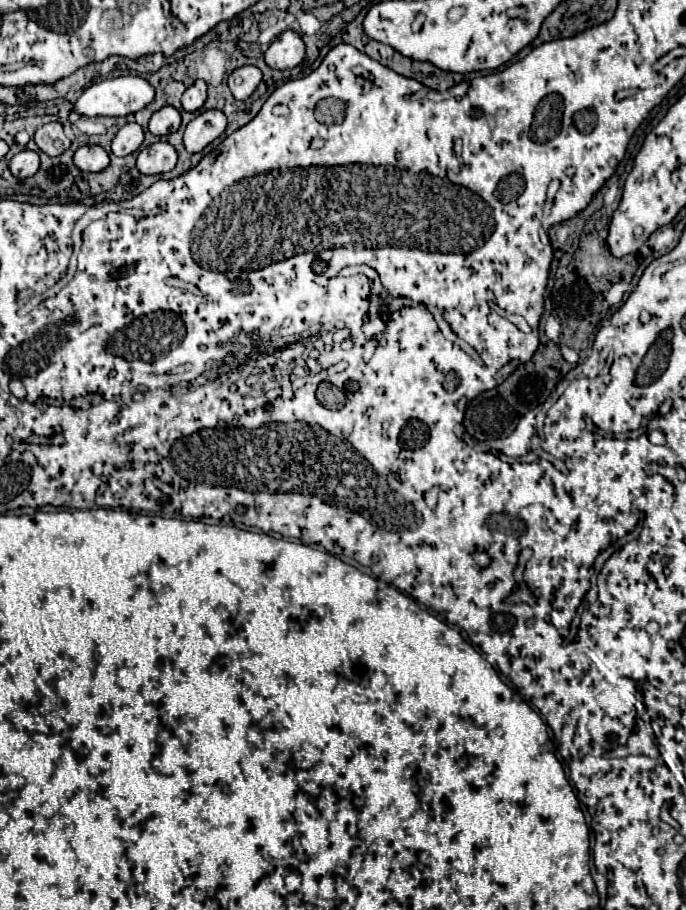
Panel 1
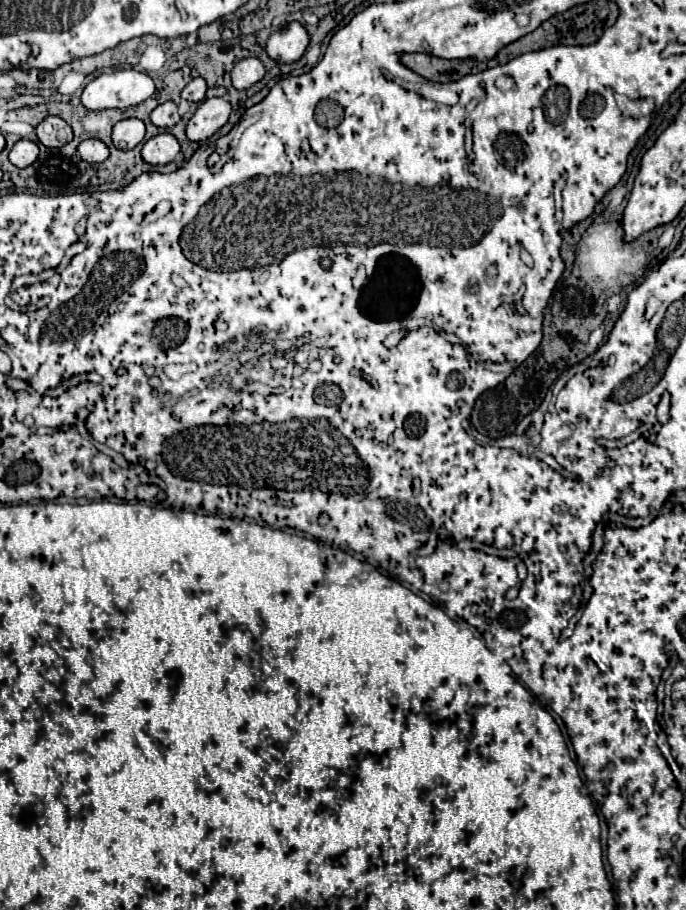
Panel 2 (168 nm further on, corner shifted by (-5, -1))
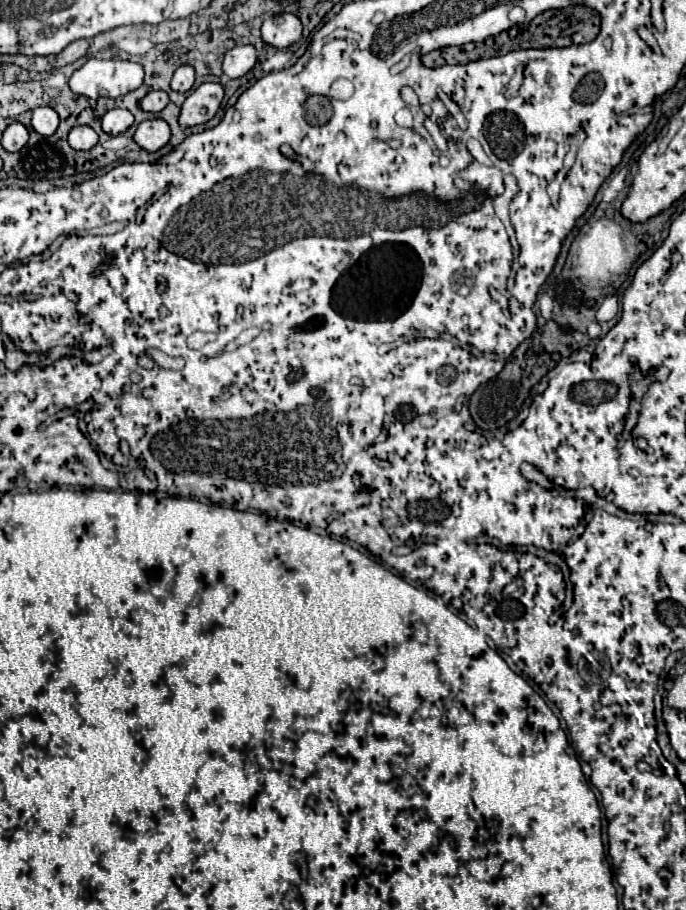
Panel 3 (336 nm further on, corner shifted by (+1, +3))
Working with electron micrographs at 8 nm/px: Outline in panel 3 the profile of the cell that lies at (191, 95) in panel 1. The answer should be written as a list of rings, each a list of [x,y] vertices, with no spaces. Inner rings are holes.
[[[180,65],[172,77],[172,89],[186,93],[190,91],[192,85],[194,85],[194,69],[190,65]]]

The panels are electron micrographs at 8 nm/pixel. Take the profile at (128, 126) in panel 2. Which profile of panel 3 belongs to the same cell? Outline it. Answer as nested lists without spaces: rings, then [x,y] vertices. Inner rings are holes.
[[[110,109],[102,117],[102,131],[108,135],[120,135],[134,123],[134,117],[128,109]]]

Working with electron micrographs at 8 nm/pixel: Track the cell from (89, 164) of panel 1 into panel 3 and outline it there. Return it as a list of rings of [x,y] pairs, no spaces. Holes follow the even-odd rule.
[[[76,125],[72,127],[72,131],[68,133],[68,143],[72,149],[92,149],[96,143],[98,143],[98,135],[92,127],[86,127],[86,125]]]

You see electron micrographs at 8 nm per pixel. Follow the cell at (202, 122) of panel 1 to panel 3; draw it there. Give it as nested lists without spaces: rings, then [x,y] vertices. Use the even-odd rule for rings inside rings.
[[[202,83],[182,103],[180,125],[192,127],[210,121],[216,115],[222,97],[224,97],[224,89],[220,83]]]

